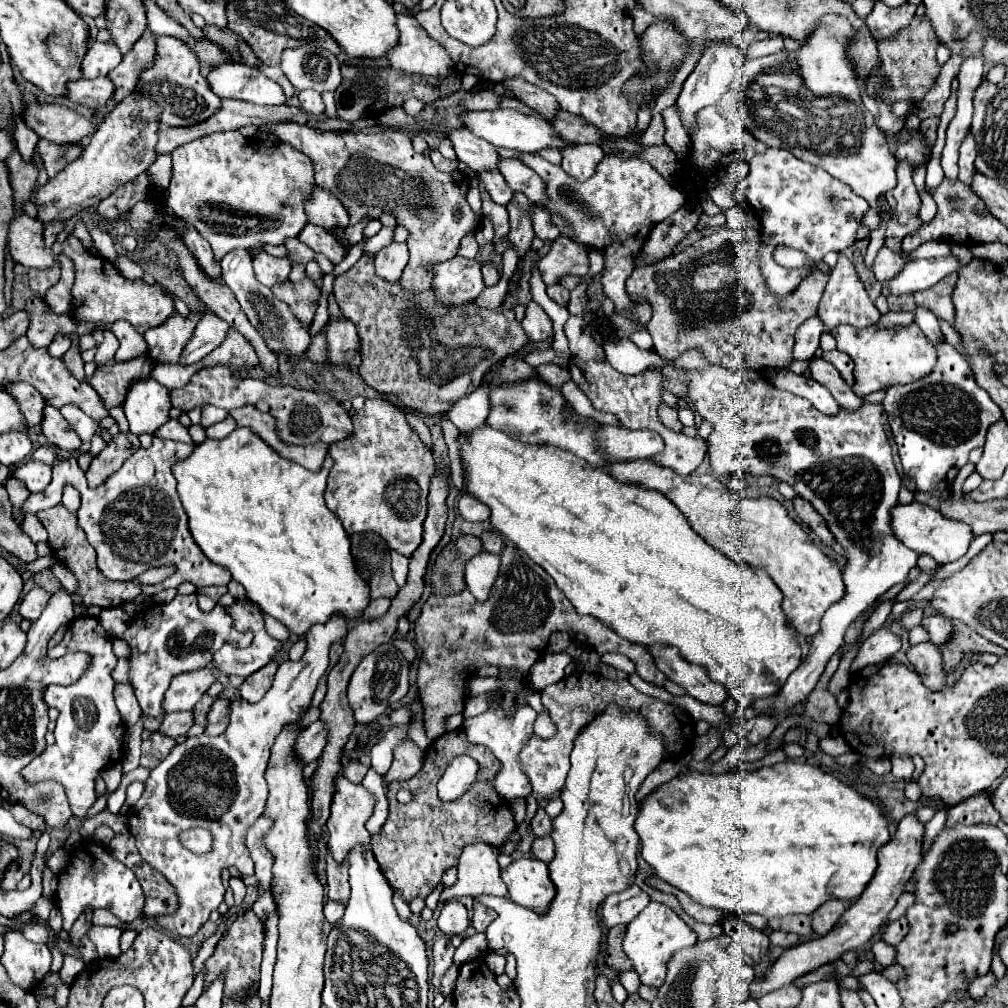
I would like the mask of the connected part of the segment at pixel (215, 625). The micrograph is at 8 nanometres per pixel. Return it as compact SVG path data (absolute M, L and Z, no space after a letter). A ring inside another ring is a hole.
M177 594L169 604L151 604L137 618L129 622L129 628L121 636L129 644L129 682L135 690L137 702L145 716L163 716L163 696L173 676L189 670L199 670L211 664L213 654L229 642L233 632L231 618L223 606L215 606L211 612L197 608L197 596ZM211 634L213 644L193 644L199 636Z

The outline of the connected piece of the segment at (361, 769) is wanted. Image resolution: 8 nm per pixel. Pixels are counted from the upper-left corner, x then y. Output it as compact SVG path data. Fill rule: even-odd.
M351 760L349 762L349 766L345 768L345 772L343 772L343 776L345 778L349 778L349 782L353 782L353 784L359 784L361 780L363 780L363 776L367 774L367 766L365 764L361 764L359 760Z

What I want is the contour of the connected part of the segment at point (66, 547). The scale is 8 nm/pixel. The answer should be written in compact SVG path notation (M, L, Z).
M57 504L53 508L37 512L37 518L41 520L41 524L45 526L47 534L49 534L49 548L53 552L53 556L57 558L57 562L61 562L63 566L67 566L75 578L77 578L77 592L83 598L85 606L99 606L99 608L113 608L113 606L121 606L131 602L135 596L141 594L141 588L137 586L137 582L113 582L109 578L105 578L97 564L95 564L95 550L93 546L87 542L85 532L77 526L77 516L73 512L67 512L67 508L63 504Z

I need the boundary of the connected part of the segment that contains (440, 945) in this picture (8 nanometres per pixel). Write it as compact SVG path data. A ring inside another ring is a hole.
M439 936L435 940L433 950L431 950L431 984L435 988L439 988L441 976L453 964L453 952L455 952L455 946L445 936Z

